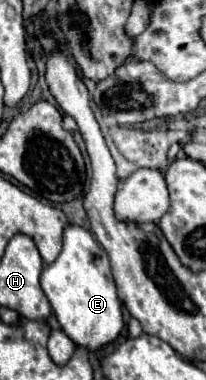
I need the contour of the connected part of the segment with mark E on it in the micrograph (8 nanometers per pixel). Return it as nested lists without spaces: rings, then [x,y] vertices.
[[[68,225],[64,231],[64,247],[58,259],[44,267],[40,285],[48,297],[62,331],[76,347],[98,351],[112,343],[124,331],[122,303],[110,273],[110,261],[104,249],[94,241],[92,233],[78,225]]]

